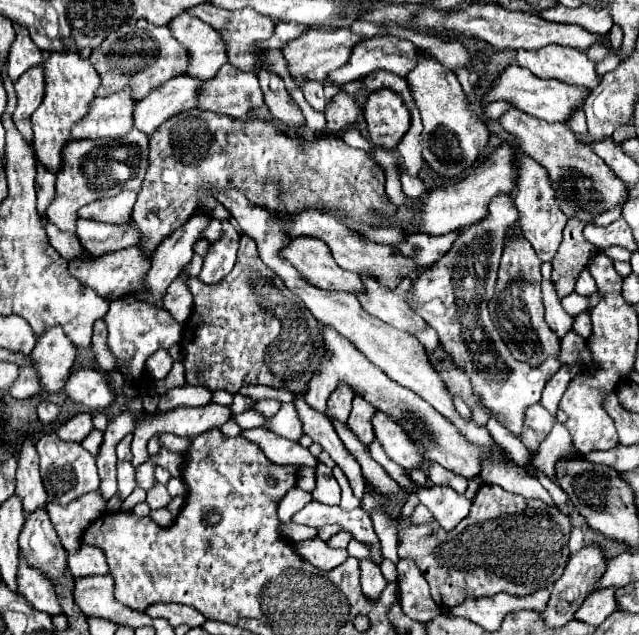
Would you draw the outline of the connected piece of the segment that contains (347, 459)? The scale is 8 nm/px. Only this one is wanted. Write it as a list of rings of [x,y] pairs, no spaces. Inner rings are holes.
[[[301,397],[295,399],[295,405],[297,405],[297,411],[299,411],[299,417],[303,421],[303,429],[309,437],[313,437],[313,441],[321,443],[321,447],[331,455],[331,459],[345,471],[345,475],[349,477],[349,483],[351,483],[351,489],[353,489],[353,495],[357,499],[363,499],[365,495],[365,487],[367,487],[367,481],[361,473],[361,465],[355,461],[353,455],[347,453],[345,445],[341,445],[341,439],[337,437],[331,421],[321,415],[319,411],[311,409]]]

